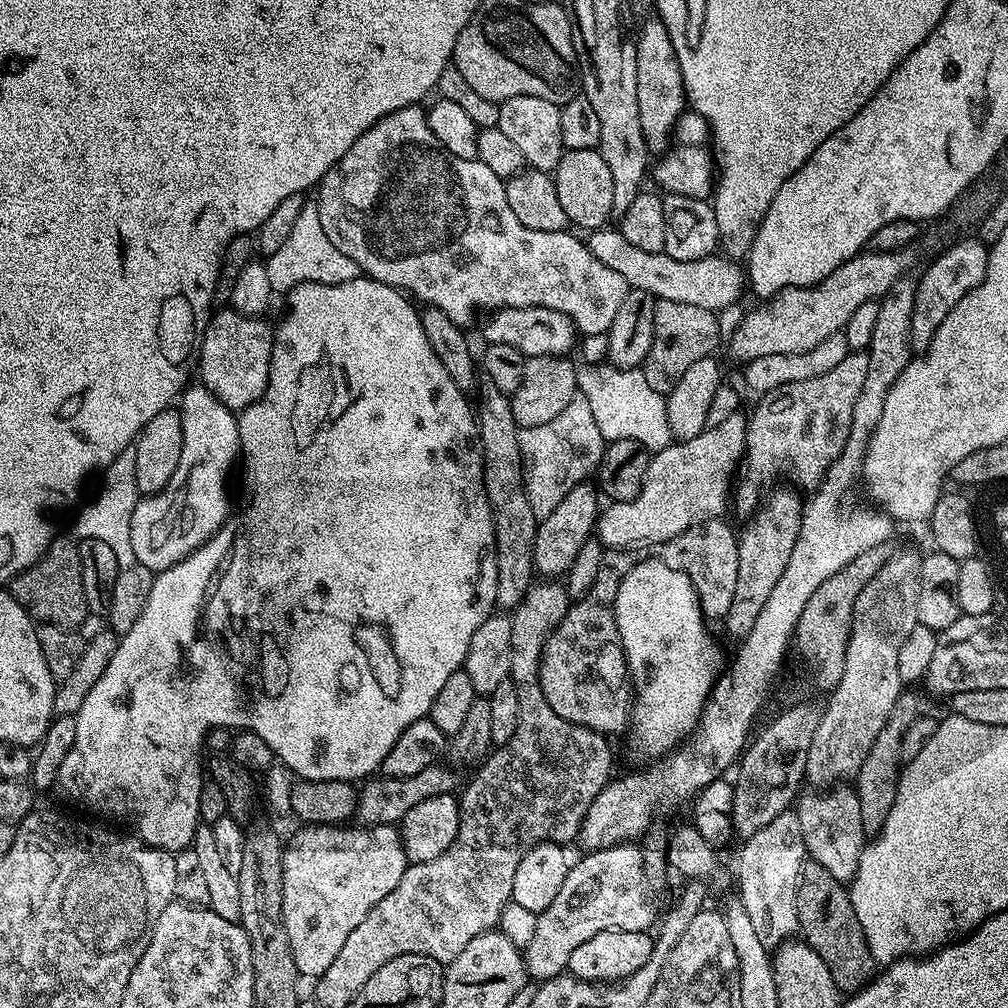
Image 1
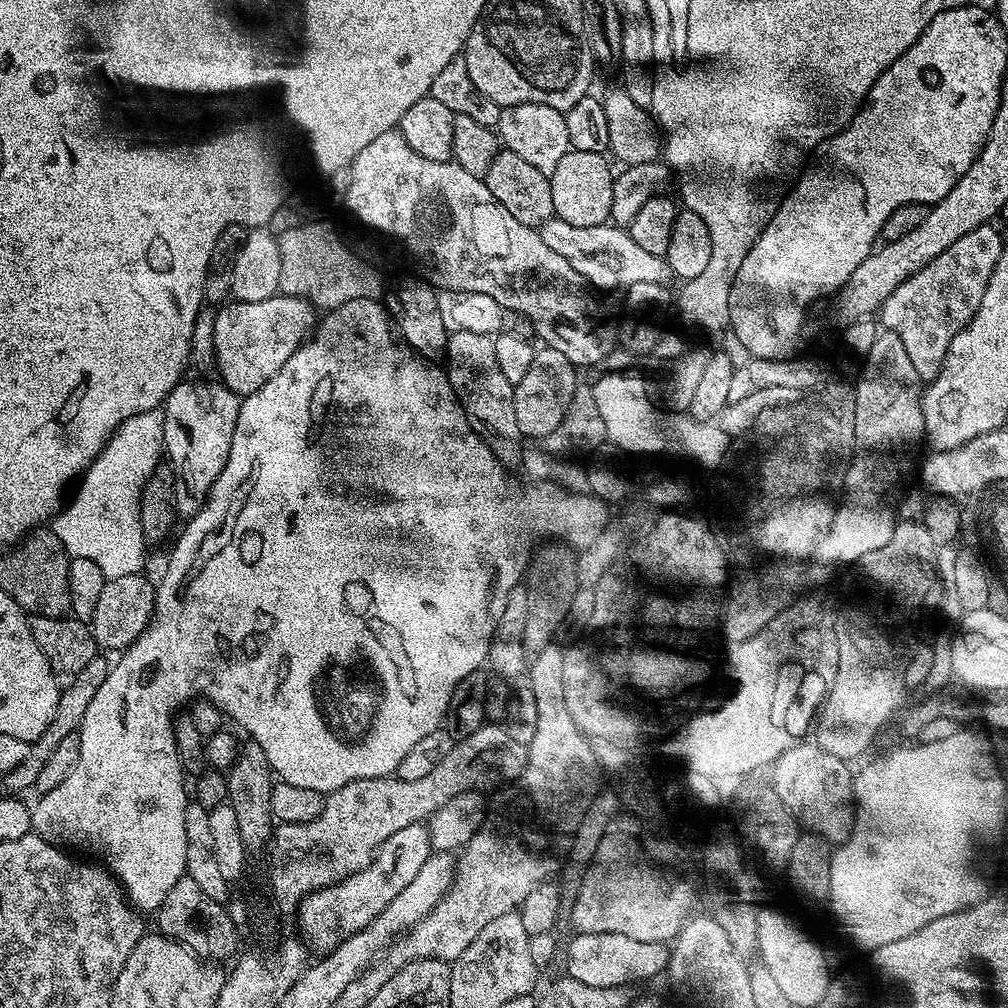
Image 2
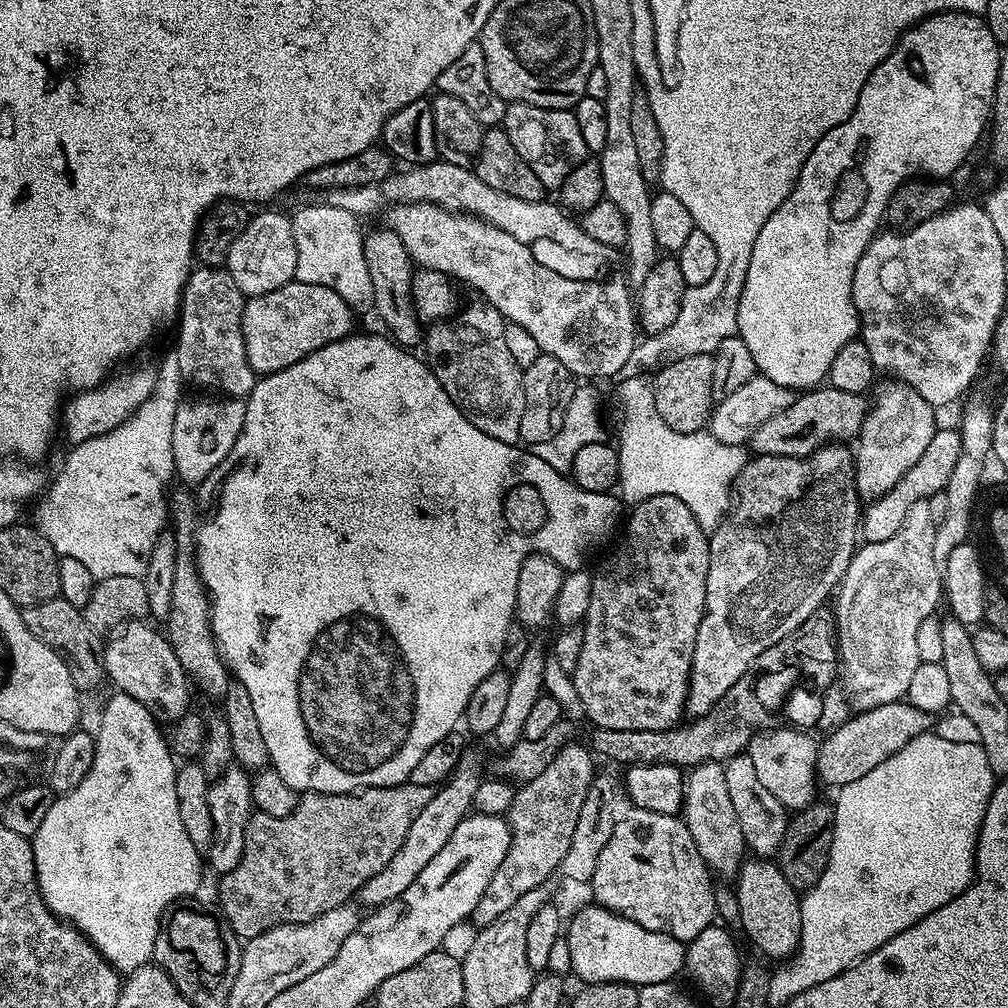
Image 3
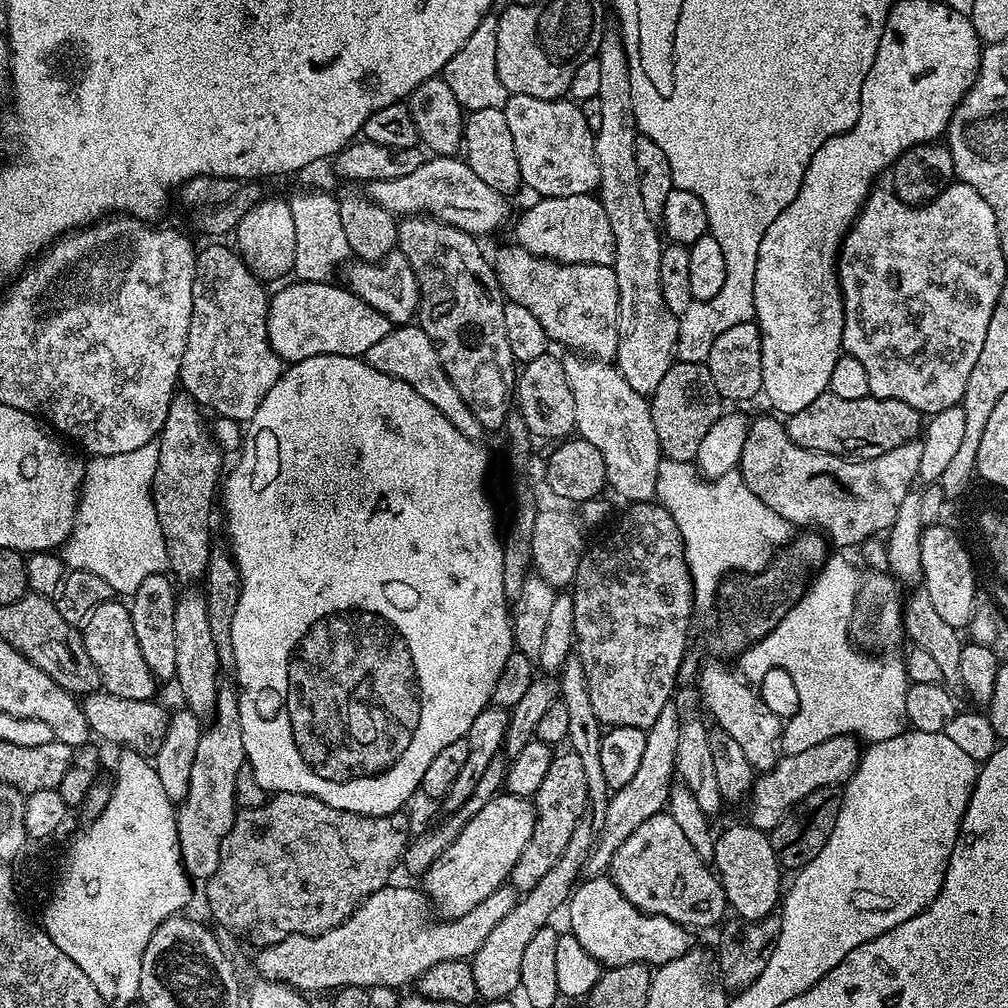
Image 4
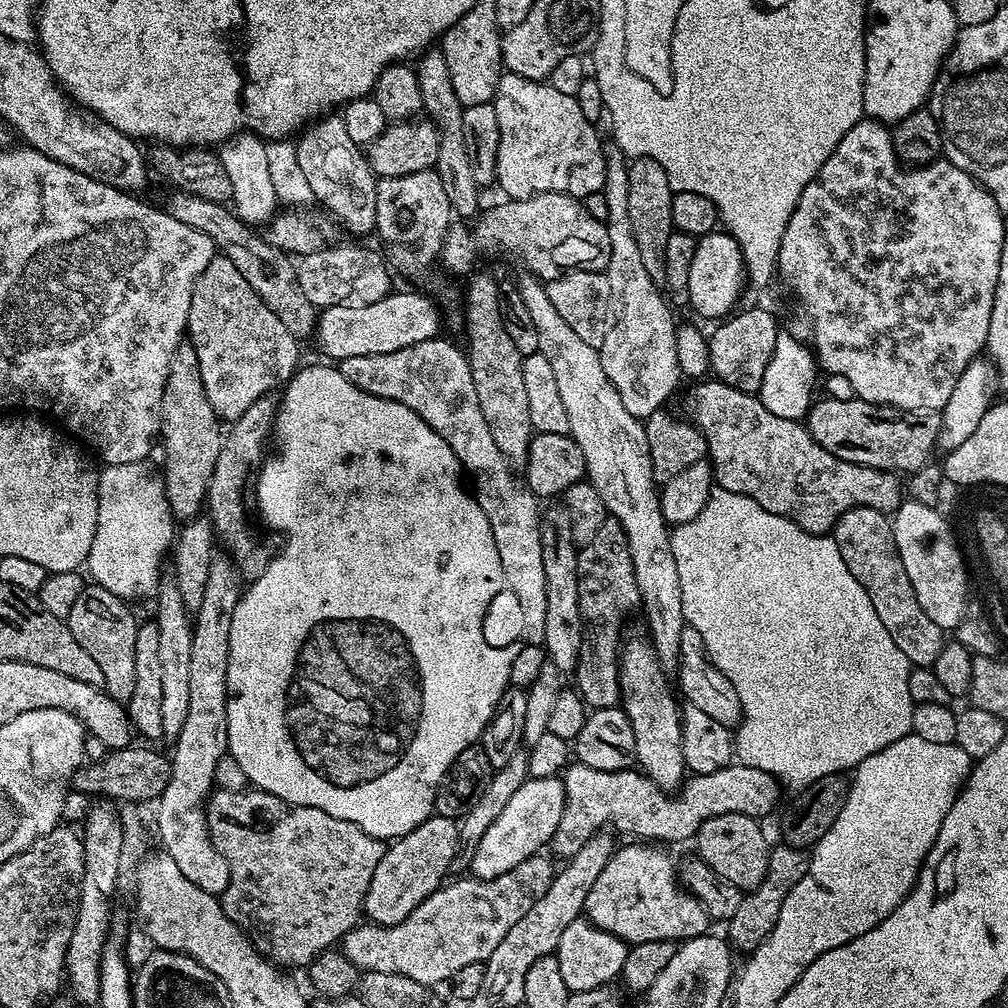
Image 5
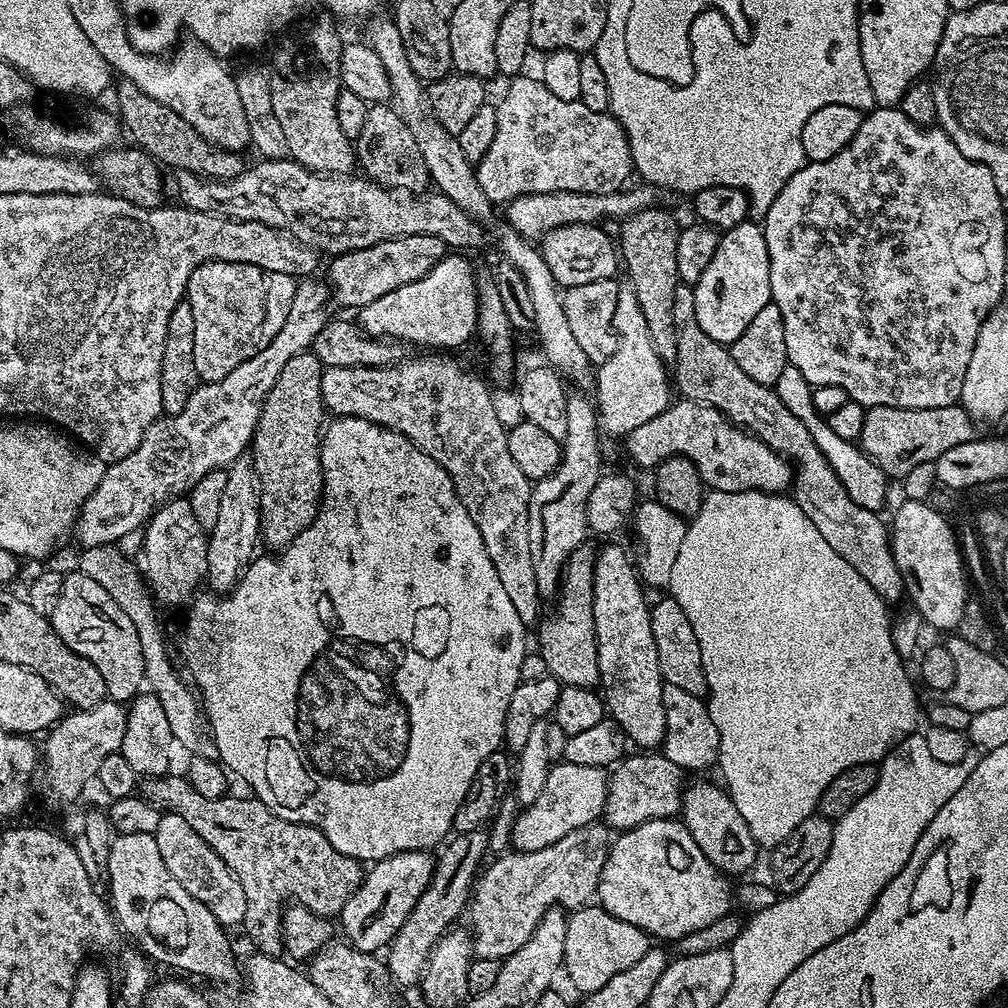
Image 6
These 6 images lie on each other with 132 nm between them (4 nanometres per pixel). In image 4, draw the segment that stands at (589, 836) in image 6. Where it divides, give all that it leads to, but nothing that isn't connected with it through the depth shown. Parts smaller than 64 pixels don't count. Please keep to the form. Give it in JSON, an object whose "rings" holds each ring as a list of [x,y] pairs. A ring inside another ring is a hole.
{"rings":[[[389,886],[370,894],[359,908],[353,910],[338,926],[326,930],[317,936],[287,936],[282,942],[270,944],[259,949],[256,956],[256,968],[265,980],[278,980],[288,984],[304,994],[320,992],[323,988],[337,990],[344,985],[367,988],[400,988],[403,984],[419,981],[421,974],[430,970],[430,966],[438,966],[438,962],[451,960],[468,960],[490,938],[490,930],[514,910],[518,893],[515,888],[505,886],[494,890],[490,898],[482,898],[474,910],[465,916],[455,918],[435,918],[430,901],[419,887],[395,888]]]}

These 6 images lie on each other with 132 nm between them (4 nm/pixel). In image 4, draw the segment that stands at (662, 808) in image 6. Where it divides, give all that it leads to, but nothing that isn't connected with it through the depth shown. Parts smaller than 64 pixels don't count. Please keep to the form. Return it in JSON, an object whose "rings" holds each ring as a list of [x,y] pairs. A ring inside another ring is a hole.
{"rings":[[[855,736],[826,738],[826,742],[818,742],[798,754],[781,755],[770,771],[759,773],[753,779],[750,799],[747,801],[747,803],[749,802],[748,816],[746,816],[747,823],[754,828],[762,829],[763,832],[771,833],[772,829],[778,826],[780,819],[787,812],[791,812],[798,802],[802,802],[802,798],[806,798],[806,794],[810,794],[822,786],[843,786],[847,784],[848,779],[855,774],[856,767],[860,764],[861,755],[862,744]],[[564,750],[564,753],[553,755],[550,762],[550,771],[538,786],[534,797],[536,805],[536,821],[534,822],[534,834],[530,834],[530,842],[526,842],[526,850],[518,858],[518,862],[512,867],[510,877],[511,887],[517,893],[528,892],[542,877],[549,872],[550,866],[562,858],[562,850],[570,842],[570,836],[574,834],[574,828],[584,816],[588,807],[588,787],[586,786],[586,770],[582,762],[571,750]]]}

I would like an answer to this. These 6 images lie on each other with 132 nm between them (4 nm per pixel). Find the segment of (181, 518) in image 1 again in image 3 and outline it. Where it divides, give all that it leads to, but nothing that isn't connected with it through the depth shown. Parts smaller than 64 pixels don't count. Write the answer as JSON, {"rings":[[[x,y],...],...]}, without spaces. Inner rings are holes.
{"rings":[[[208,398],[212,400],[185,399],[178,406],[178,414],[174,418],[174,466],[175,475],[180,476],[188,484],[203,485],[207,476],[215,470],[234,450],[234,442],[238,442],[238,434],[242,434],[242,422],[246,418],[245,401],[240,398]]]}

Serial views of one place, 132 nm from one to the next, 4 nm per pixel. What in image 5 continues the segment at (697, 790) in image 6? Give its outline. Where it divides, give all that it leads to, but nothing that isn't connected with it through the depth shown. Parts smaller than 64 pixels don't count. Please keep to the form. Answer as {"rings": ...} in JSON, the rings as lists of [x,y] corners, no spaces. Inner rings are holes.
{"rings":[[[722,814],[718,818],[710,818],[696,831],[694,845],[699,859],[705,860],[720,879],[728,880],[735,888],[751,890],[766,878],[768,873],[768,853],[770,843],[760,829],[761,821],[754,816],[742,814]]]}

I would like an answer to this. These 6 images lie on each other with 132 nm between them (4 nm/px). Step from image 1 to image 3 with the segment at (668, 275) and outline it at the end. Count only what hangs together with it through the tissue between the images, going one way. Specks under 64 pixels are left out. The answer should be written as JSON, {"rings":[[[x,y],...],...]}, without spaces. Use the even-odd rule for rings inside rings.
{"rings":[[[439,158],[430,164],[408,166],[403,170],[405,172],[397,171],[377,184],[329,188],[323,193],[323,203],[348,210],[359,218],[372,216],[379,208],[384,210],[393,204],[436,204],[451,212],[476,216],[490,226],[498,226],[498,230],[506,230],[506,234],[518,238],[518,242],[529,246],[545,244],[550,251],[556,252],[556,256],[541,255],[542,266],[571,280],[599,281],[603,277],[600,275],[612,264],[613,248],[602,246],[602,242],[594,242],[594,238],[590,238],[590,234],[586,234],[586,230],[582,230],[580,224],[562,210],[559,203],[551,204],[551,199],[526,202],[524,198],[510,198],[510,194],[502,194],[494,190],[494,186],[486,186],[486,182],[482,182],[482,178],[478,178],[471,167],[451,165]]]}

